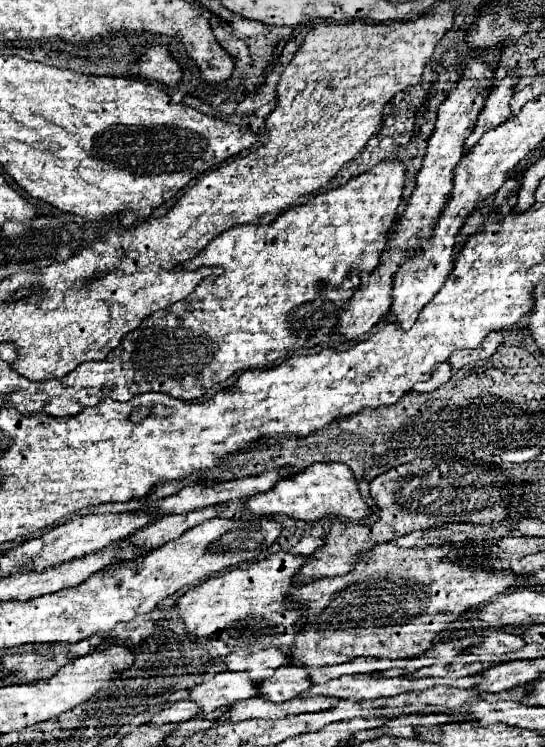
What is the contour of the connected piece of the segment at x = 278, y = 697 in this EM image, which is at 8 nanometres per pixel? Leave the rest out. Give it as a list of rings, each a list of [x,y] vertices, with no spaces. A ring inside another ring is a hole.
[[[280,666],[278,672],[260,682],[260,696],[272,702],[286,702],[300,692],[308,690],[312,684],[308,682],[308,672],[302,666]]]

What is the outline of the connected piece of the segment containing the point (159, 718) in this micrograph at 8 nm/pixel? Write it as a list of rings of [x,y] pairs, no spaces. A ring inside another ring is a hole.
[[[180,700],[170,704],[168,708],[156,712],[150,724],[168,724],[168,722],[186,722],[198,714],[198,706],[190,700]]]

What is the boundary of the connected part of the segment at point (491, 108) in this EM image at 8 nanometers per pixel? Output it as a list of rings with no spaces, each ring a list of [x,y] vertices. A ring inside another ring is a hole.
[[[506,76],[500,82],[496,82],[494,90],[490,92],[490,96],[486,100],[486,106],[482,108],[482,112],[478,116],[476,128],[466,138],[466,144],[464,144],[466,152],[472,150],[472,146],[482,138],[482,134],[486,134],[488,130],[496,128],[498,124],[506,122],[512,116],[508,102],[510,102],[510,98],[514,94],[514,86],[516,86],[516,80],[512,80],[512,76]]]

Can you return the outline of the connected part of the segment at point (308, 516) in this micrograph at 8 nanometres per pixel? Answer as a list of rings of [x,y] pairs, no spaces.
[[[316,462],[308,466],[306,470],[280,480],[276,488],[270,488],[268,492],[260,492],[252,498],[248,498],[242,506],[242,512],[248,514],[258,514],[258,516],[272,516],[272,514],[284,514],[296,520],[304,522],[314,522],[326,514],[338,516],[338,518],[348,518],[352,522],[360,522],[362,518],[368,516],[370,508],[364,502],[364,498],[358,492],[354,474],[346,464],[322,464]]]

